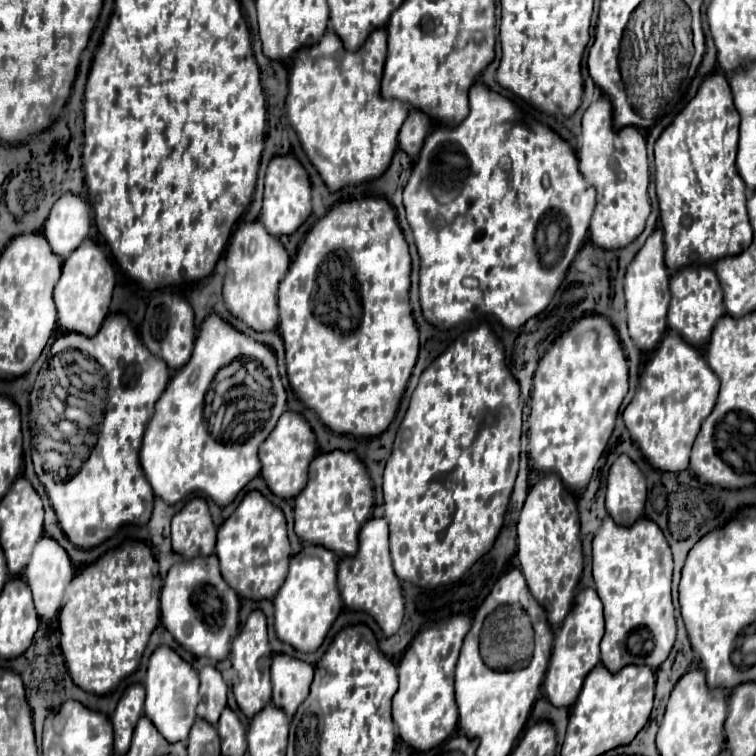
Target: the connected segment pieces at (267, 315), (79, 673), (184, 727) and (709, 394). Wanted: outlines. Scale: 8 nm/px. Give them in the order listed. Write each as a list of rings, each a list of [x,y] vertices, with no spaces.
[[[246,222],[236,228],[226,248],[226,276],[224,276],[224,304],[232,316],[248,324],[256,332],[270,332],[278,328],[278,284],[286,276],[290,258],[260,222]]]
[[[124,544],[118,550],[104,554],[96,564],[78,570],[70,588],[66,588],[64,606],[58,614],[62,634],[60,648],[76,686],[104,696],[138,668],[150,634],[160,622],[160,588],[162,580],[158,574],[158,562],[146,544]]]
[[[160,646],[148,664],[146,674],[146,704],[144,714],[152,720],[152,724],[158,728],[158,732],[170,742],[186,742],[190,728],[196,720],[196,704],[198,704],[198,674],[196,670],[184,662],[174,650]]]
[[[668,330],[640,376],[636,396],[622,414],[632,440],[640,446],[652,468],[674,474],[688,470],[692,444],[702,422],[716,406],[718,388],[720,380],[702,354],[690,348],[682,336],[674,336],[674,332]]]

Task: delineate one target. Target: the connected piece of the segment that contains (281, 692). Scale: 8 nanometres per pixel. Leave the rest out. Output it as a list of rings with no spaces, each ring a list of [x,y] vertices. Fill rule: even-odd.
[[[276,654],[272,658],[270,672],[272,672],[272,686],[274,686],[272,704],[284,710],[288,718],[292,718],[310,692],[314,668],[292,656]]]

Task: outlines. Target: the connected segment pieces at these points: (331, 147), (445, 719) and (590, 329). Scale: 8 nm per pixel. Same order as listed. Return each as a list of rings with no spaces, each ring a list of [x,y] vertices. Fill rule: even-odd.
[[[374,30],[358,52],[342,52],[340,38],[328,32],[314,48],[302,48],[294,58],[288,80],[286,114],[308,160],[330,192],[380,178],[398,148],[398,132],[408,106],[382,100],[378,84],[386,62],[386,32]]]
[[[452,616],[438,626],[426,628],[412,640],[398,664],[400,688],[392,700],[392,718],[400,738],[418,752],[440,746],[456,732],[458,708],[454,700],[454,668],[468,630],[468,616]]]
[[[584,316],[538,362],[528,402],[530,414],[523,421],[532,468],[558,474],[572,492],[584,490],[606,450],[626,394],[628,362],[614,326],[604,316]]]

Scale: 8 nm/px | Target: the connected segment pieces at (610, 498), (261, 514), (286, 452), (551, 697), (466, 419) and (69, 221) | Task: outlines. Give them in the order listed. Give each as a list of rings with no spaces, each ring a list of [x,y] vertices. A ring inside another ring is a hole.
[[[620,456],[608,474],[606,510],[618,526],[632,526],[644,516],[646,502],[646,478],[638,466],[628,458]]]
[[[248,492],[236,512],[220,526],[216,556],[224,580],[238,592],[238,596],[248,600],[274,600],[286,578],[288,560],[292,556],[282,510],[270,504],[260,492]]]
[[[284,412],[274,428],[274,432],[264,440],[260,448],[260,462],[262,462],[262,478],[266,480],[270,492],[278,498],[294,498],[306,486],[306,472],[308,464],[316,456],[316,436],[310,424],[296,412]]]
[[[592,588],[578,592],[572,610],[568,612],[562,626],[556,630],[556,640],[552,648],[550,666],[544,678],[544,692],[552,706],[570,708],[584,684],[584,678],[600,664],[600,640],[604,636],[604,616],[602,602]]]
[[[482,323],[478,328],[466,332],[456,339],[442,356],[438,356],[420,376],[420,384],[412,394],[410,408],[400,424],[400,430],[394,440],[392,454],[388,458],[386,470],[383,473],[383,497],[384,497],[384,518],[390,524],[390,552],[394,562],[394,572],[398,580],[412,582],[420,588],[436,588],[440,584],[450,584],[460,580],[476,560],[480,560],[486,552],[492,550],[502,526],[504,526],[504,514],[510,502],[510,494],[514,488],[514,480],[518,474],[518,454],[520,454],[520,438],[522,434],[522,402],[520,402],[520,388],[514,376],[506,372],[504,362],[504,350],[502,344],[496,340],[492,330],[487,323]]]
[[[64,194],[54,204],[46,224],[44,238],[54,254],[68,258],[90,232],[90,206],[80,196]]]

